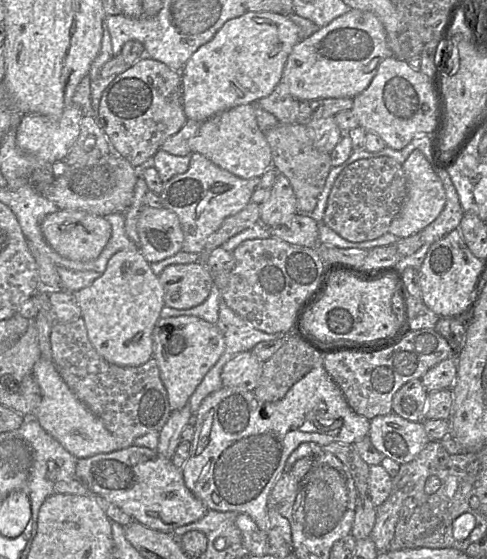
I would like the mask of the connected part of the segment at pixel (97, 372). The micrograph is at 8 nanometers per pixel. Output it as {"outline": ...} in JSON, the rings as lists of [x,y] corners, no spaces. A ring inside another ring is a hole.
{"outline":[[[82,317],[69,322],[54,322],[50,343],[52,360],[59,374],[77,399],[103,422],[106,429],[115,438],[119,450],[134,446],[134,441],[137,438],[149,432],[161,431],[171,414],[171,407],[166,388],[161,380],[158,364],[153,357],[137,367],[109,363],[97,353],[90,342]]]}

